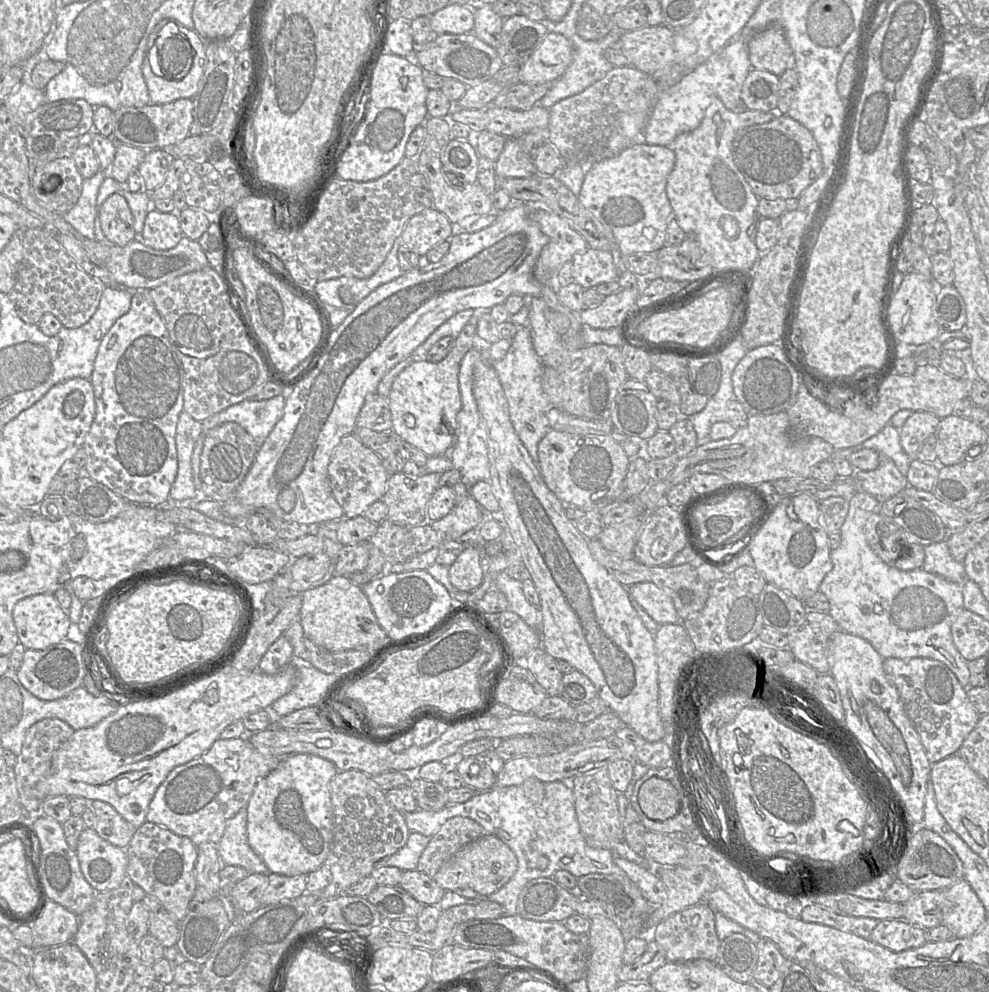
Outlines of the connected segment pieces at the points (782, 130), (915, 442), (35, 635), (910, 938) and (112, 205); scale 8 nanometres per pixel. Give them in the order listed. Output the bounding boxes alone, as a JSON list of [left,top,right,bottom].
[[732,114,823,203],[899,411,940,460],[13,594,75,650],[870,919,927,952],[99,192,137,246]]

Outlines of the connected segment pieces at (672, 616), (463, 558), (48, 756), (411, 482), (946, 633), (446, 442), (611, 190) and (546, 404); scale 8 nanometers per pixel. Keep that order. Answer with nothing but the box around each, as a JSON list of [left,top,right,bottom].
[[626,582,679,624],[449,546,483,592],[14,718,75,811],[382,472,441,527],[819,491,970,689],[388,323,481,457],[578,142,675,257],[492,325,554,465]]

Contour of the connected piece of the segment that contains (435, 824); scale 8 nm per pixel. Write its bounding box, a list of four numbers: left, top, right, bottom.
[403,781,626,915]

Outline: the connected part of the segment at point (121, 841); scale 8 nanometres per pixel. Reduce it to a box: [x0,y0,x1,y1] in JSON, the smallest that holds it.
[90,800,137,849]

